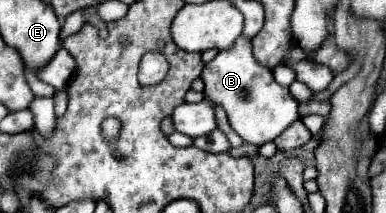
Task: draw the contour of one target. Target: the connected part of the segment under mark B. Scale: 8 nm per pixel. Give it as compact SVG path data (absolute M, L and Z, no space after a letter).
M240 36L230 50L220 52L212 62L208 62L200 78L206 86L204 96L226 110L232 130L244 142L262 146L282 134L288 124L298 120L298 102L292 98L286 86L280 86L274 80L272 72L266 66L254 60L252 44L246 36Z

